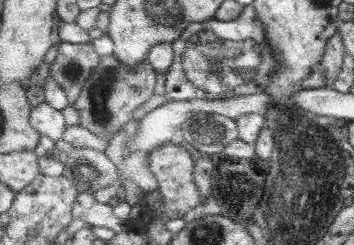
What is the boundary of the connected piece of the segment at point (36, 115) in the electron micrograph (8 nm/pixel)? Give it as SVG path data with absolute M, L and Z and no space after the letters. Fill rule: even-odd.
M42 102L31 111L31 124L53 141L63 139L69 125L62 110L52 107L48 102Z

